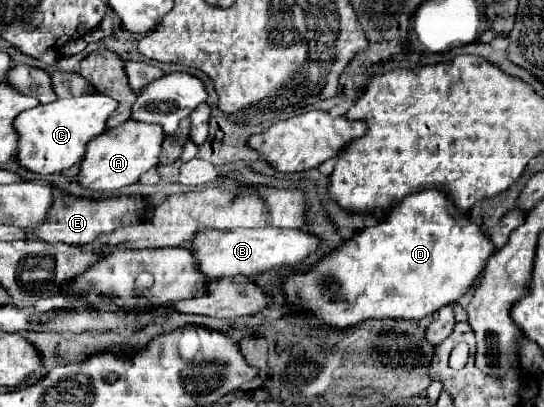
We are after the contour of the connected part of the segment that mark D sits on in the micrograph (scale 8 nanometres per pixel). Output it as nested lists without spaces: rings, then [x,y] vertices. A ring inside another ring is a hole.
[[[422,190],[406,196],[384,222],[364,228],[306,274],[288,276],[282,286],[288,302],[302,306],[308,314],[316,314],[318,320],[322,318],[322,322],[332,328],[348,328],[366,318],[420,320],[438,312],[442,306],[460,300],[482,274],[492,254],[494,246],[480,224],[472,222],[468,214],[454,210],[454,202],[450,202],[446,194],[438,194],[438,190]]]

